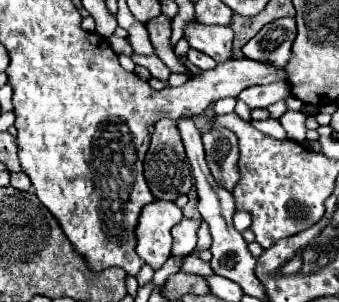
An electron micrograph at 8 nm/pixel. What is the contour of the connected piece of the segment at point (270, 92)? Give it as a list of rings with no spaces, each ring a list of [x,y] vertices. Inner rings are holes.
[[[274,81],[270,85],[262,85],[262,87],[248,87],[244,89],[238,99],[242,99],[250,109],[266,109],[268,105],[286,99],[290,93],[288,83],[284,81]]]

